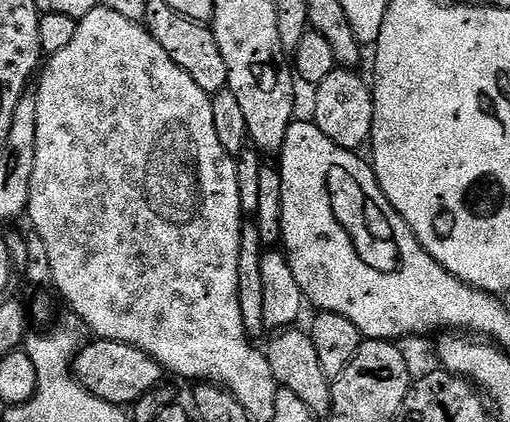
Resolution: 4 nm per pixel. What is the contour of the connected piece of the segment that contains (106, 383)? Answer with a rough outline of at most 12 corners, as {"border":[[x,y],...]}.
{"border":[[92,338],[72,374],[107,404],[134,406],[166,373],[126,342]]}

